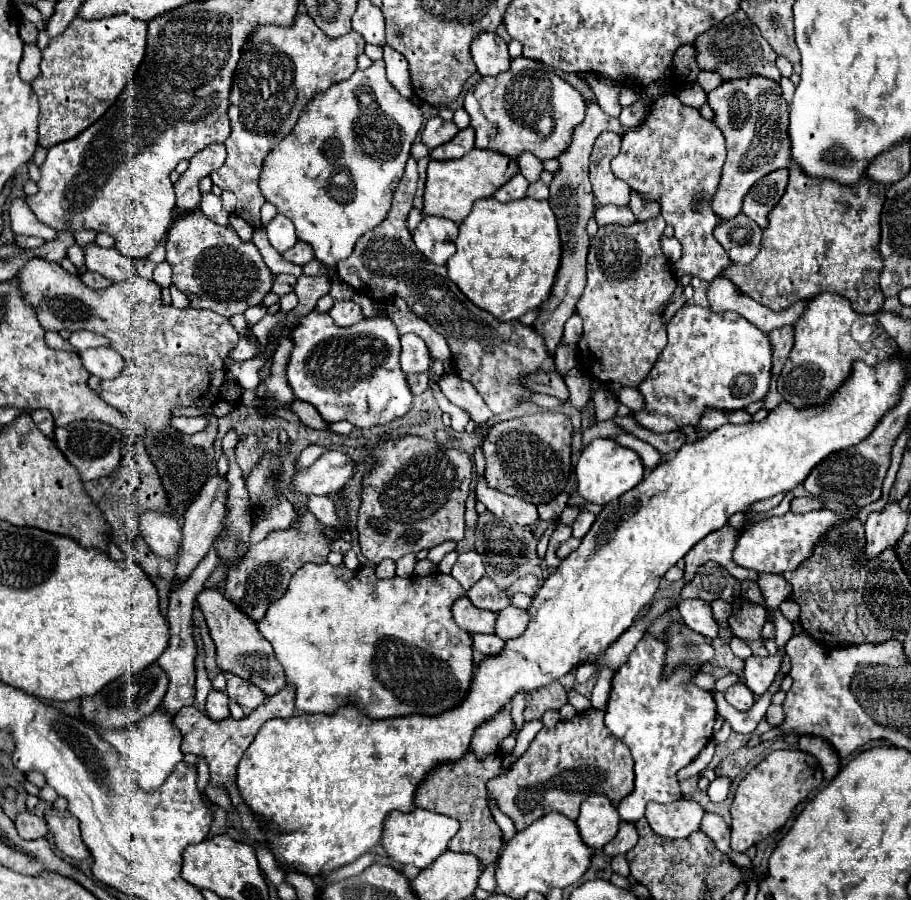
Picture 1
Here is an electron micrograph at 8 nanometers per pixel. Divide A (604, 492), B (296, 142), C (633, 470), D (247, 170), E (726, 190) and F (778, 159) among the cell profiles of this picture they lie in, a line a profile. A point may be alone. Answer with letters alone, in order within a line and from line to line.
A C
B
D
E F

